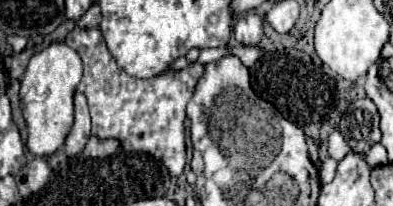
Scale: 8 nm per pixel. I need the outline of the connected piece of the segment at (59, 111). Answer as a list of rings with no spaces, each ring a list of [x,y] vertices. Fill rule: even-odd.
[[[65,41],[51,43],[43,51],[35,53],[27,65],[27,71],[21,79],[21,107],[29,129],[27,151],[35,157],[53,155],[63,143],[73,123],[73,93],[81,81],[83,65],[75,49],[67,47]]]

